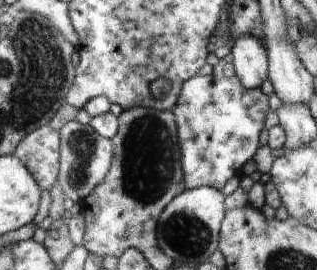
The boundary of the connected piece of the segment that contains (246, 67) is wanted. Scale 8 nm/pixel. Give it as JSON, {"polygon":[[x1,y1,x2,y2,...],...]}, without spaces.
{"polygon":[[245,37,237,39,230,45,231,57,233,57,233,67,235,67,236,76,241,80,241,85,247,89,259,89,264,81,269,80,267,51,264,44,255,39,255,37]]}

